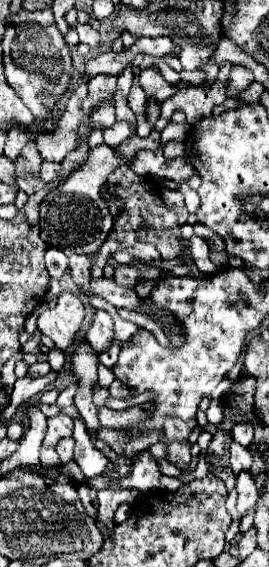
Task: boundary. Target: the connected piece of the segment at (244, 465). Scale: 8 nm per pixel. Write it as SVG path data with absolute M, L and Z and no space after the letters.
M231 443L229 445L229 453L231 453L231 469L235 475L239 475L241 471L249 471L251 469L251 463L253 463L253 455L249 449L237 445L237 443Z

